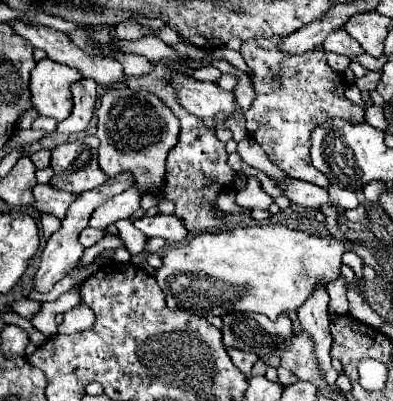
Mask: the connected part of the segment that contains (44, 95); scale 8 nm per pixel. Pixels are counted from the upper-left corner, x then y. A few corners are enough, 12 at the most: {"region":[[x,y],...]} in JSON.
{"region":[[42,58],[30,74],[30,102],[62,122],[72,112],[78,70]]}

